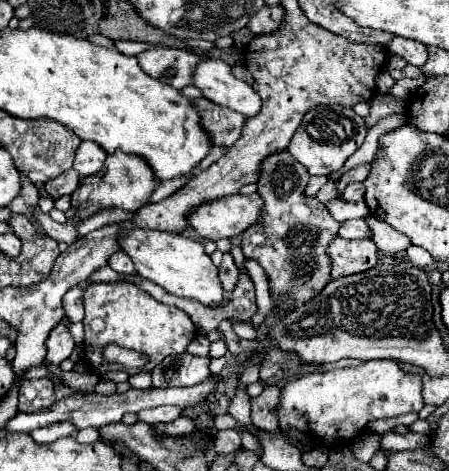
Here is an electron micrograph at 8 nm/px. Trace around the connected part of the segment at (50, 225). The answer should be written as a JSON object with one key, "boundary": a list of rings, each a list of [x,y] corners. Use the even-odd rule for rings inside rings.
{"boundary":[[[34,208],[34,218],[38,220],[38,224],[44,228],[44,232],[48,236],[52,236],[54,240],[58,242],[66,242],[66,244],[74,244],[78,240],[78,234],[76,234],[76,226],[72,222],[64,222],[64,224],[58,224],[50,218],[50,214],[44,214],[40,212],[40,208]]]}

